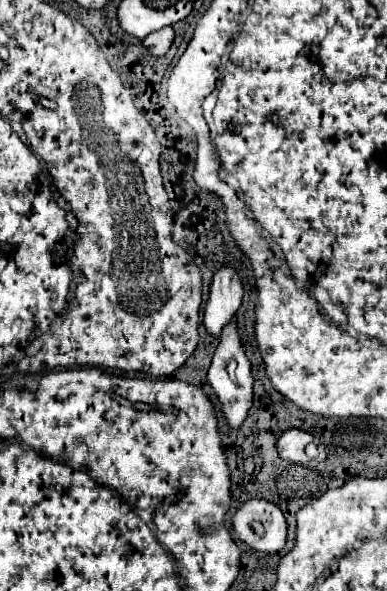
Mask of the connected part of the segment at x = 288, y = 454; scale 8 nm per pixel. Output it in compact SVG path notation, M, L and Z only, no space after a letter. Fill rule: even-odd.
M289 428L285 432L281 432L281 436L277 438L277 450L279 450L279 456L283 460L289 460L289 462L307 462L309 458L305 456L305 446L309 442L317 442L315 436L299 430L299 428Z

